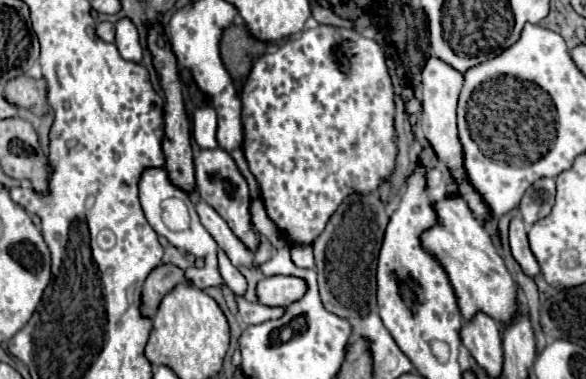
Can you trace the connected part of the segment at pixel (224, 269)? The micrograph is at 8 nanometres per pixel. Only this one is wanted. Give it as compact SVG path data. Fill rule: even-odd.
M219 249L219 271L221 271L223 279L225 279L225 285L227 285L235 295L243 295L243 293L245 293L245 289L247 289L245 277L233 267L233 263L231 263L229 257L227 257L227 253L221 251L221 249Z

